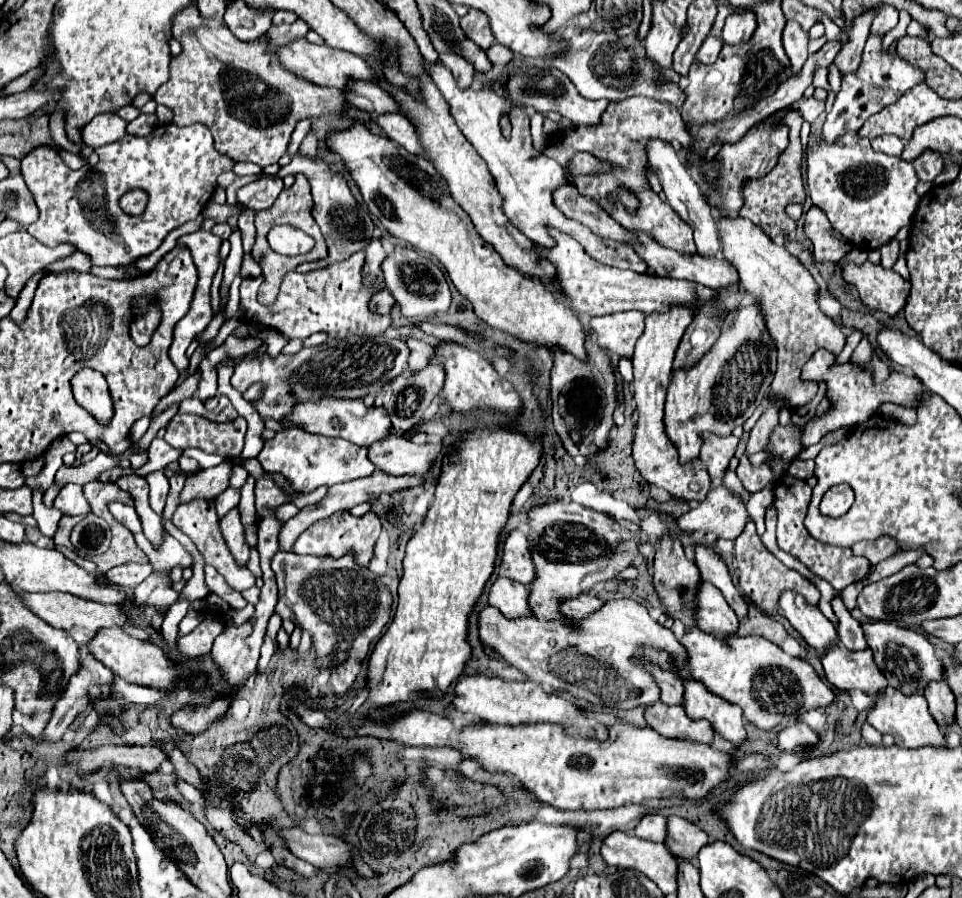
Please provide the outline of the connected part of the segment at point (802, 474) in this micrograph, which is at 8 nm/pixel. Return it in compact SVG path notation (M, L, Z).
M795 461L793 465L791 465L791 475L795 477L795 479L809 479L809 477L813 477L813 461Z

